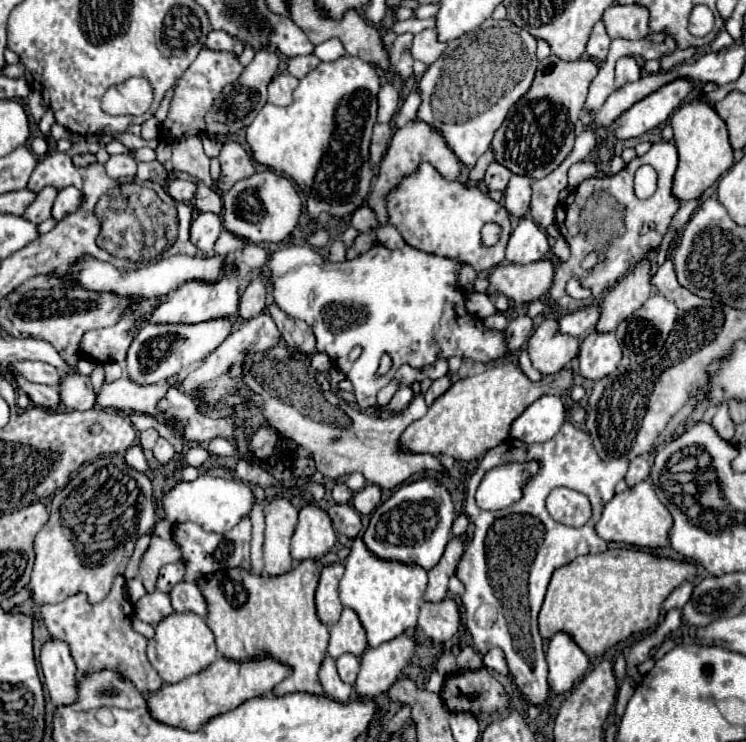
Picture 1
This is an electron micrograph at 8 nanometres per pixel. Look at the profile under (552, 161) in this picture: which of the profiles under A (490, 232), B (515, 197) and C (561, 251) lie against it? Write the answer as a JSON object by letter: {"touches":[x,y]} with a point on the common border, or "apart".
{"A":"apart","B":{"touches":[524,175]},"C":"apart"}

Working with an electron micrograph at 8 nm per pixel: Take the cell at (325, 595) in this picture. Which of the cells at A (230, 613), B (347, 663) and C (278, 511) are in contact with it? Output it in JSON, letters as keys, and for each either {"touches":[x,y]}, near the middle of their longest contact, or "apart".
{"A":{"touches":[315,602]},"B":"apart","C":"apart"}

